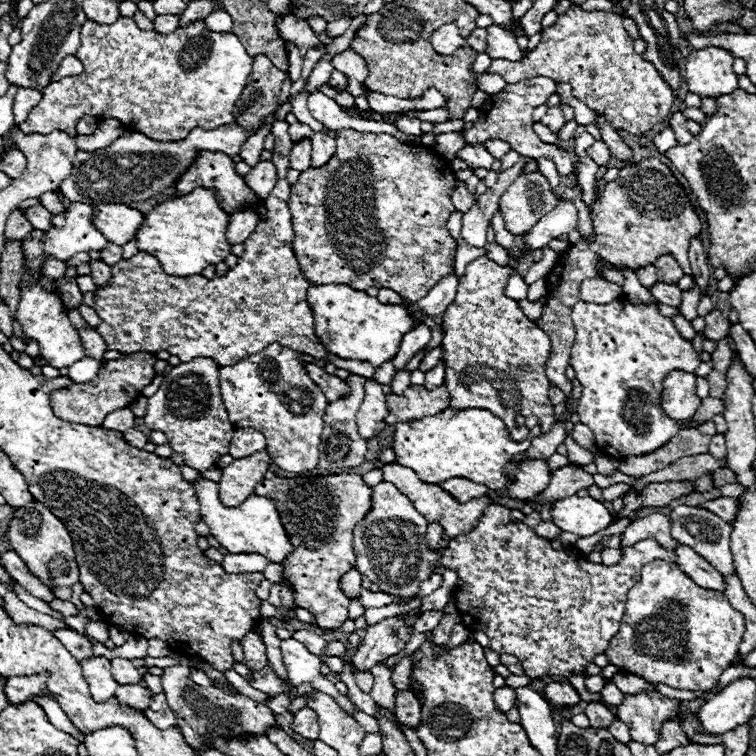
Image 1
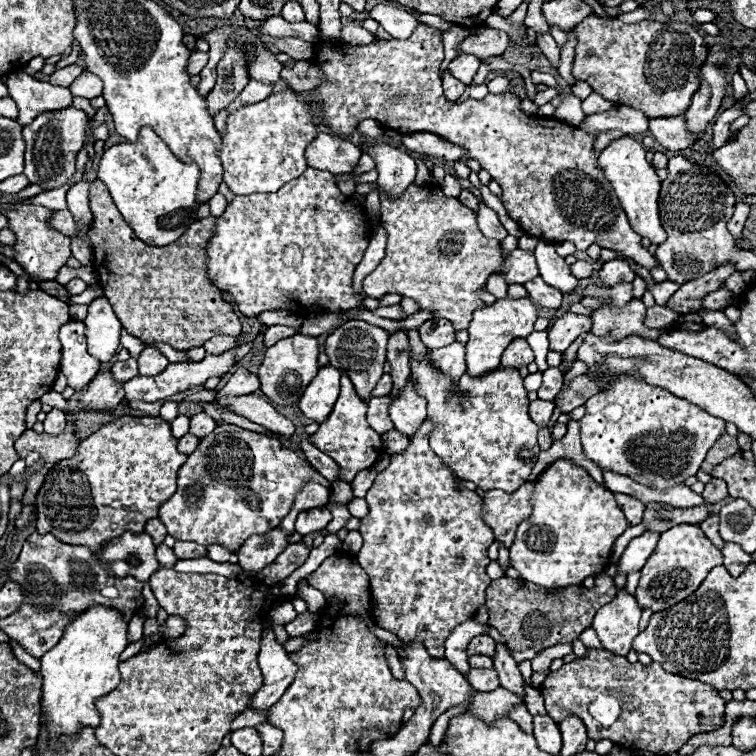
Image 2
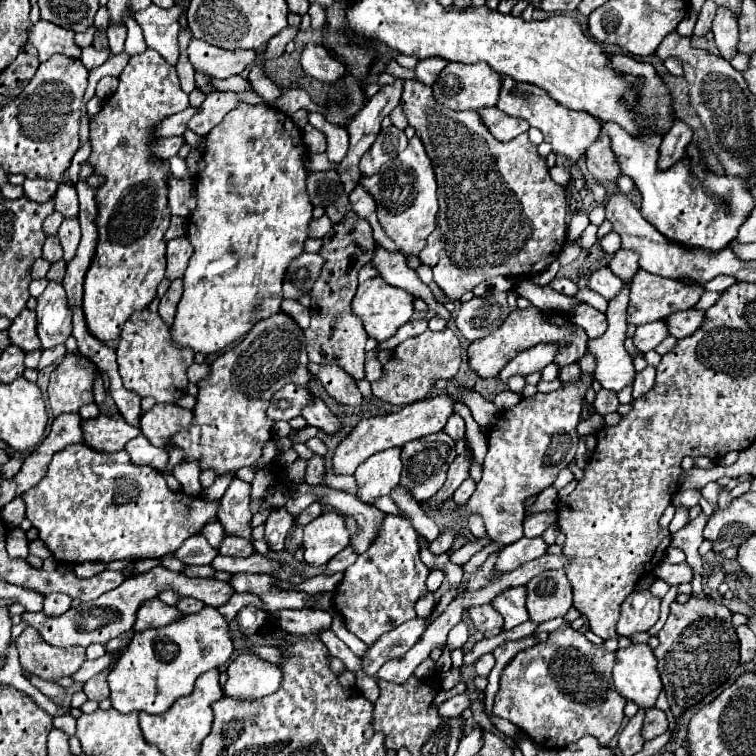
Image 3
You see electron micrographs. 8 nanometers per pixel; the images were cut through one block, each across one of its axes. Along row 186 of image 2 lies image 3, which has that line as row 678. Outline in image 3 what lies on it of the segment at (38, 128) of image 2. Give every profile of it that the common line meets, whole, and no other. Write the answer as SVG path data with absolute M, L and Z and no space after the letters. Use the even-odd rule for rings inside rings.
M28 626L20 638L16 640L18 652L20 652L20 664L22 668L30 670L32 674L56 682L62 676L74 674L80 664L86 660L84 648L54 648L48 646L38 630Z

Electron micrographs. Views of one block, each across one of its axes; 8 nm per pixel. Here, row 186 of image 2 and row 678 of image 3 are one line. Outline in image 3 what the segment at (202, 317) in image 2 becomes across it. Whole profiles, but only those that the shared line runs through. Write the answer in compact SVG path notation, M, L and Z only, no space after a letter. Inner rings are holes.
M112 662L106 670L102 670L102 672L94 676L94 678L90 678L90 680L84 684L82 690L86 696L88 696L88 700L100 702L110 696L107 676L112 668L114 668L114 662Z

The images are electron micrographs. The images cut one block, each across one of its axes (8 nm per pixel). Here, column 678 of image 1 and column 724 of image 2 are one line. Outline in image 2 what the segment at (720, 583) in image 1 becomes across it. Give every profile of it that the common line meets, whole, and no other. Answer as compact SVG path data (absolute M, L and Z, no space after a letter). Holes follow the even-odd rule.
M728 542L722 548L722 564L724 568L732 574L732 576L740 576L742 570L746 570L746 566L752 562L750 554L746 554L738 544Z

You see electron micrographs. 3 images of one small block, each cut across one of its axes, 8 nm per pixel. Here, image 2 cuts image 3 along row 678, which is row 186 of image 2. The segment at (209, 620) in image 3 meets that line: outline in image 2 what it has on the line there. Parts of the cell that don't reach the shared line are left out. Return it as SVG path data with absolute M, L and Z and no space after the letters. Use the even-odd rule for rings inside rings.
M144 128L140 132L140 140L134 144L126 142L126 144L116 144L116 146L108 148L100 160L98 178L108 186L124 222L148 246L168 246L168 244L176 242L176 238L182 236L186 232L186 228L194 222L192 216L198 210L196 186L200 180L200 170L196 164L184 164L182 160L178 160L170 152L170 148L150 128Z

